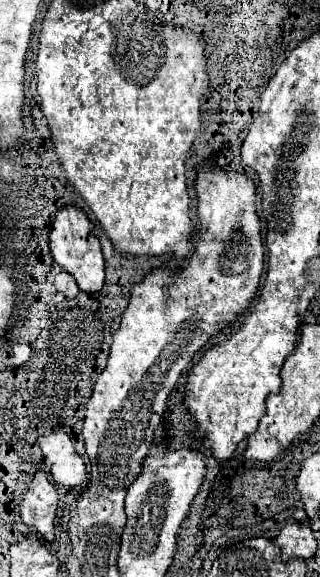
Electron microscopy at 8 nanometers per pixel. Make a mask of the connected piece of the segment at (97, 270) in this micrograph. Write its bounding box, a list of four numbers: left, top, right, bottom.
[49,205,105,293]

